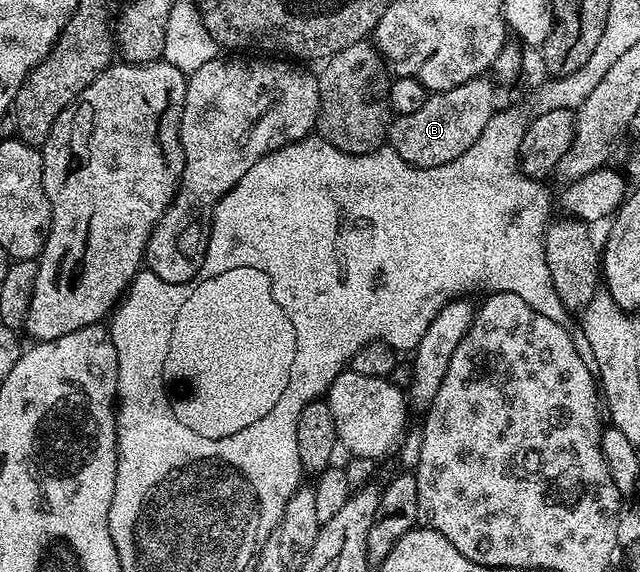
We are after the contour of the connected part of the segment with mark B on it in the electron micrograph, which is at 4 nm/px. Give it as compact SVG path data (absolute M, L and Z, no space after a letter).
M480 76L465 84L457 84L457 88L428 93L425 104L417 108L417 112L392 117L386 136L390 149L396 150L409 164L421 168L457 160L457 156L464 154L481 132L485 132L485 124L489 124L497 109L495 86L489 79Z

